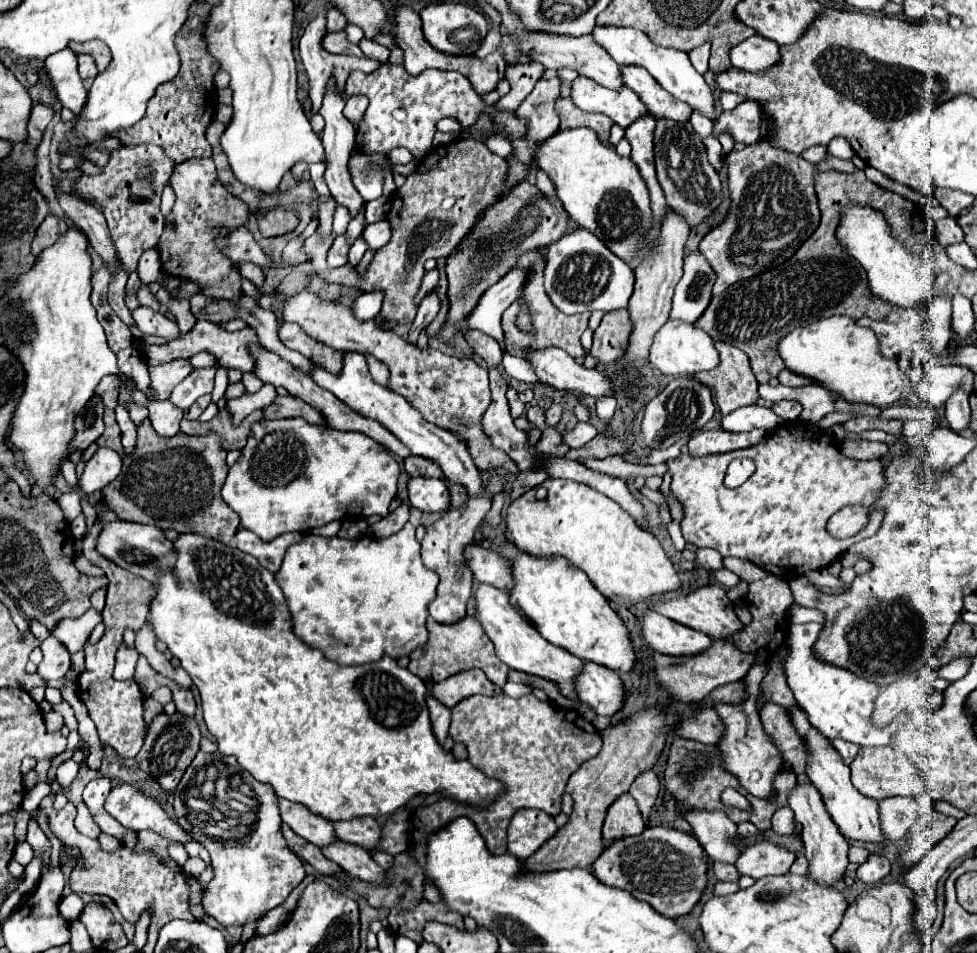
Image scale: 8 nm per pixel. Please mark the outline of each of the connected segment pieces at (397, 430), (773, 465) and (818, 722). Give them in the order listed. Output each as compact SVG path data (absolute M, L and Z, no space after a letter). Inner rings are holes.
M344 353L342 369L338 373L330 373L322 365L312 363L310 377L320 387L324 387L330 393L338 395L338 399L344 401L346 405L350 405L350 409L354 409L356 413L360 413L360 415L364 415L368 419L380 421L380 425L386 425L386 429L390 433L394 433L410 449L410 453L422 455L422 457L432 457L432 461L438 461L442 465L442 471L444 471L446 479L466 485L470 495L480 493L484 483L482 483L478 471L474 469L476 465L474 465L464 441L456 439L450 431L446 431L446 429L442 429L442 427L438 427L434 423L428 423L402 395L398 395L394 391L388 391L386 387L380 387L378 383L374 383L372 377L370 377L370 371L368 371L366 355L362 355L362 353Z
M784 423L768 435L768 441L758 447L748 447L742 451L732 451L724 455L710 455L702 459L694 459L688 453L678 455L676 459L666 461L668 471L672 473L672 491L684 505L684 521L682 533L688 543L696 547L712 547L722 553L722 557L740 557L758 567L766 573L778 575L786 581L800 577L808 571L822 569L838 559L848 547L856 541L862 541L878 531L882 523L882 513L872 511L868 525L848 539L836 539L826 531L828 519L848 505L864 505L870 507L884 485L884 467L880 461L856 461L844 457L834 441L818 433L812 425L806 423ZM734 457L748 457L754 461L756 471L742 483L738 489L724 487L726 467Z
M806 623L806 625L790 625L790 635L788 635L788 659L784 663L788 687L794 693L796 703L802 707L802 711L808 715L810 723L828 739L840 737L844 741L858 743L862 747L878 747L878 745L888 745L890 737L894 733L894 725L890 727L874 727L870 725L868 717L874 709L874 699L878 697L880 689L858 677L856 673L826 663L822 661L816 651L816 635L822 631L822 623Z

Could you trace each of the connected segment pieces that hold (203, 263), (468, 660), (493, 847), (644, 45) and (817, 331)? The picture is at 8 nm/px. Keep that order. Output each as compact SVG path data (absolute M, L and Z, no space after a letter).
M190 159L174 167L170 185L176 193L176 203L166 217L164 233L158 243L162 269L174 277L186 277L202 287L202 293L216 299L236 299L240 295L240 273L232 269L228 257L212 243L216 233L214 225L226 225L226 229L246 225L248 205L238 197L226 193L216 179L212 159Z
M468 615L464 617L462 621L454 623L454 625L442 625L442 623L436 623L432 617L428 619L428 643L422 647L422 649L416 649L414 653L410 653L410 663L408 663L408 669L412 673L416 673L420 679L424 679L426 683L428 681L442 681L454 673L460 673L460 671L466 671L466 669L482 669L492 683L496 683L498 687L504 687L506 685L506 679L508 679L508 667L502 665L502 661L498 661L496 653L494 653L494 645L490 645L486 633L482 633L482 627L478 625L476 617Z
M470 695L452 707L450 737L454 743L466 745L468 761L474 767L500 781L506 789L484 809L480 805L468 805L448 797L432 805L418 807L414 811L416 835L412 839L416 841L414 847L420 863L424 861L426 835L464 815L476 823L492 853L506 853L506 827L510 813L522 807L536 807L548 815L560 813L560 797L568 777L602 749L600 733L592 723L582 719L574 709L562 711L550 701L538 701L534 695L526 695L522 699L512 699L508 695Z
M596 25L594 31L592 31L592 37L594 37L594 41L600 47L604 47L610 53L610 57L618 65L642 65L678 101L684 101L684 103L692 105L692 109L700 109L710 119L714 119L714 97L712 97L712 91L706 85L704 77L692 67L692 63L688 59L688 53L678 51L678 49L668 49L668 47L656 47L656 45L652 45L652 41L648 39L646 33L642 33L642 31L634 29L634 27Z
M828 317L788 333L778 345L786 369L814 377L822 387L850 401L866 401L878 407L894 405L906 391L906 381L898 379L898 365L878 353L872 329L858 327L850 317Z

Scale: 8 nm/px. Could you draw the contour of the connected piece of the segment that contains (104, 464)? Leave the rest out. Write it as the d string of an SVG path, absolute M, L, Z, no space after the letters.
M98 449L86 463L84 471L78 479L78 489L86 495L100 491L110 483L110 479L118 477L122 467L122 459L112 449Z

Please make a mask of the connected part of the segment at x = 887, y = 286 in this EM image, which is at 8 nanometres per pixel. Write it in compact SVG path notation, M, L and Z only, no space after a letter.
M848 205L842 211L838 239L846 245L846 251L866 269L868 285L874 295L900 307L916 307L926 303L934 281L934 271L928 265L930 257L916 257L904 249L902 243L890 235L890 227L882 219L882 213L862 205Z

